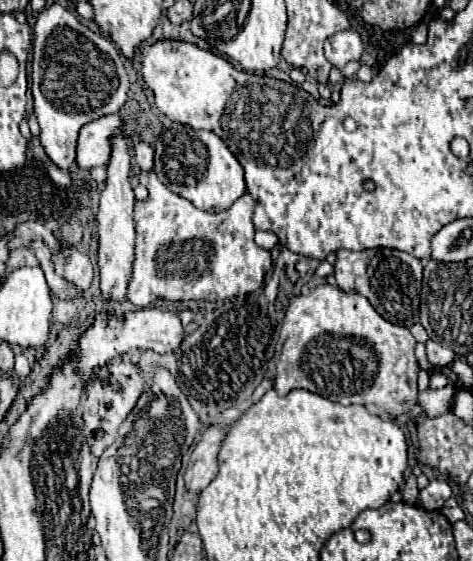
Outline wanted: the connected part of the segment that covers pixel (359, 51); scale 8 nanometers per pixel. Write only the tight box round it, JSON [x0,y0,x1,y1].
[325,29,365,69]

